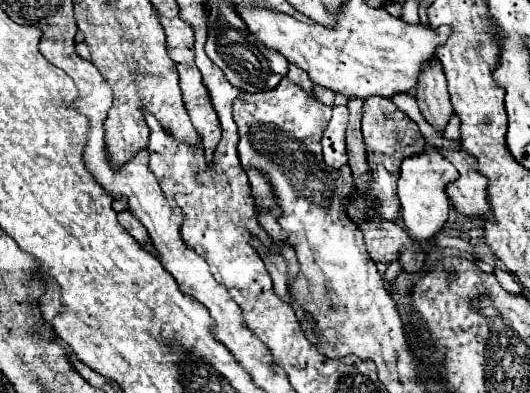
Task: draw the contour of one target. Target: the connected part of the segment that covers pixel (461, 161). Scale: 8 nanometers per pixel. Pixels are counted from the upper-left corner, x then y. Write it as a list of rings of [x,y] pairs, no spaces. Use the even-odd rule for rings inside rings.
[[[444,151],[448,159],[454,161],[454,167],[460,173],[460,179],[448,185],[446,193],[450,197],[452,207],[462,217],[478,217],[488,219],[490,215],[490,201],[488,201],[488,179],[480,175],[476,169],[476,159],[472,159],[470,153],[460,151],[458,155],[452,155],[452,151]]]

